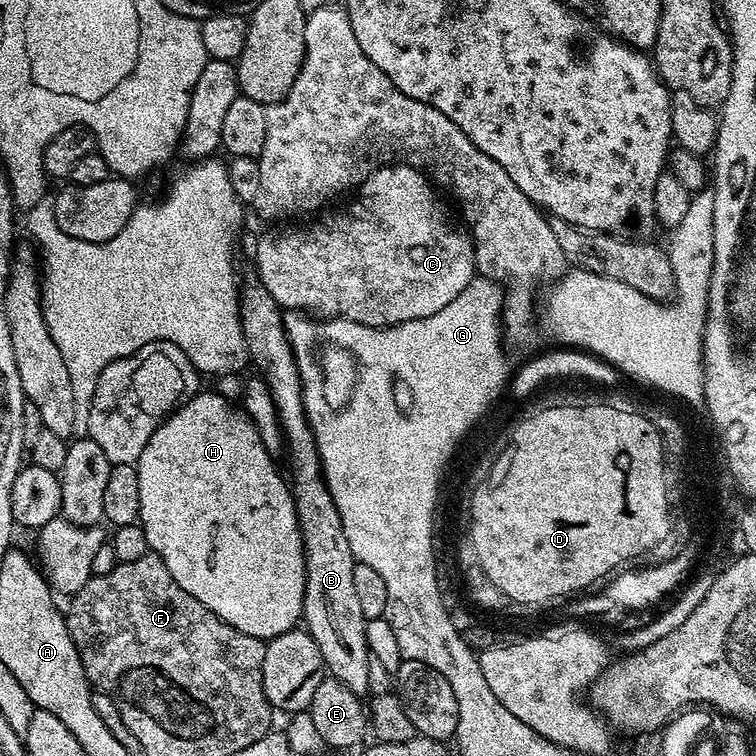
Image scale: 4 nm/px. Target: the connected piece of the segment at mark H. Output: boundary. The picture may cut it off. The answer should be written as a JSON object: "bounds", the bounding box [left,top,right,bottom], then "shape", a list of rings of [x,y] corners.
{"bounds":[136,390,306,641],"shape":[[[201,390],[189,400],[183,401],[171,416],[165,419],[163,424],[150,434],[150,442],[146,442],[146,450],[142,450],[140,459],[136,461],[136,473],[138,474],[138,498],[140,499],[141,528],[146,530],[146,542],[149,549],[155,555],[166,562],[166,570],[186,590],[186,594],[194,594],[202,606],[206,606],[214,614],[218,614],[226,623],[242,630],[244,634],[250,634],[262,641],[273,640],[278,634],[286,634],[290,629],[301,623],[304,615],[304,591],[306,590],[306,558],[304,557],[304,543],[298,526],[298,514],[296,503],[292,500],[292,489],[289,481],[280,477],[256,424],[243,412],[236,408],[233,401],[222,397],[215,390]]]}

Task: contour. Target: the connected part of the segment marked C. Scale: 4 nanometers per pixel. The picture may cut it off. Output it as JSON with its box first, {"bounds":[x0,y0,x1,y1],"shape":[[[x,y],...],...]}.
{"bounds":[254,162,477,330],"shape":[[[393,162],[377,168],[360,185],[355,193],[355,196],[357,195],[356,200],[350,201],[348,208],[334,213],[325,224],[312,224],[309,228],[288,228],[285,232],[274,234],[272,232],[265,235],[262,242],[259,243],[258,252],[254,257],[255,263],[260,263],[259,283],[263,284],[269,294],[279,302],[281,309],[295,310],[301,314],[315,314],[320,318],[353,320],[362,326],[381,330],[392,330],[402,322],[421,320],[422,318],[430,318],[430,314],[438,314],[438,310],[450,306],[450,302],[454,302],[454,298],[458,298],[458,294],[462,294],[462,290],[466,290],[466,286],[477,275],[477,271],[471,235],[459,223],[456,225],[452,221],[447,206],[436,197],[435,191],[437,192],[437,189],[434,187],[433,181],[429,180],[420,169],[412,168],[409,164]]]}

